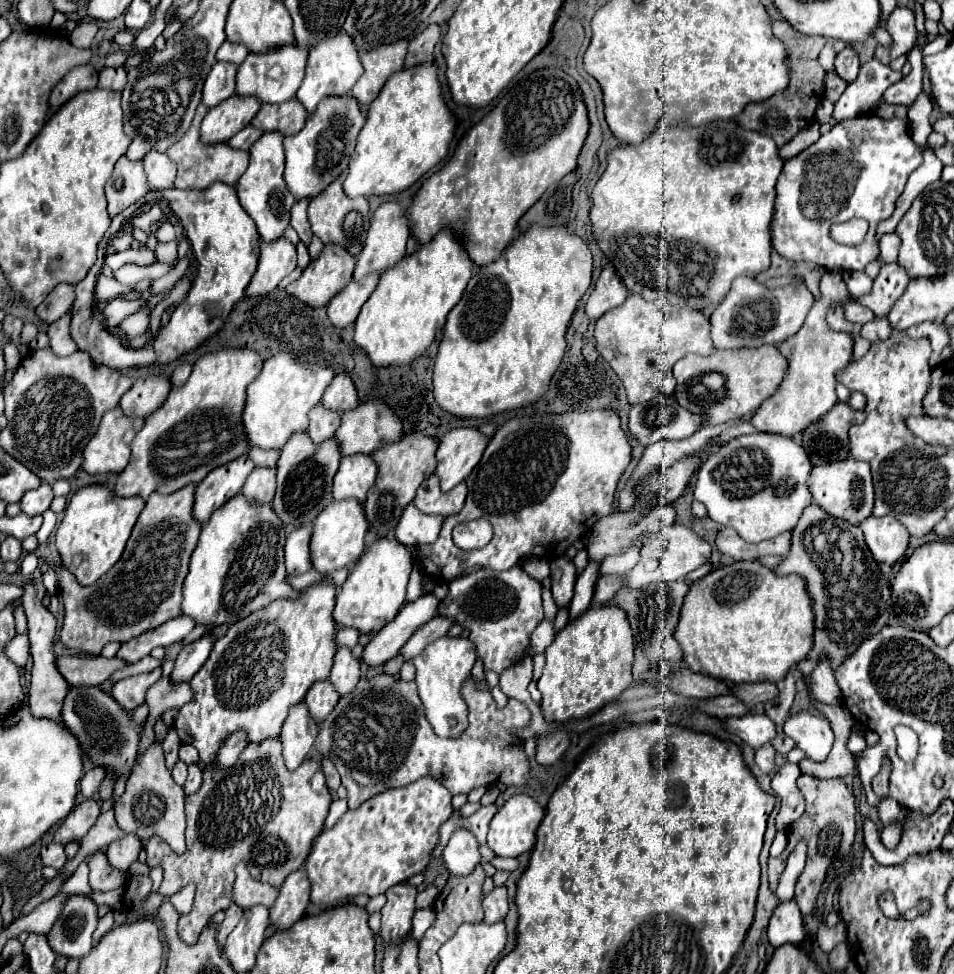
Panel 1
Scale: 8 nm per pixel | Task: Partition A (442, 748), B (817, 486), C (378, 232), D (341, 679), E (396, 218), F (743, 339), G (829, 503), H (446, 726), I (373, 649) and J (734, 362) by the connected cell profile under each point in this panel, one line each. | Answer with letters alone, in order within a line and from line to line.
A
B G
C E
D
F
H
I
J

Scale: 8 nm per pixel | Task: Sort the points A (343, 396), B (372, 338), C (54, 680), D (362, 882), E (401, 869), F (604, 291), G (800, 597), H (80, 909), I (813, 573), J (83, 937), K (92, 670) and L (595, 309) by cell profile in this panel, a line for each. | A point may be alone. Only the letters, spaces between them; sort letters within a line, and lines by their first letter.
A
B
C
D E
F L
G
H J
I
K

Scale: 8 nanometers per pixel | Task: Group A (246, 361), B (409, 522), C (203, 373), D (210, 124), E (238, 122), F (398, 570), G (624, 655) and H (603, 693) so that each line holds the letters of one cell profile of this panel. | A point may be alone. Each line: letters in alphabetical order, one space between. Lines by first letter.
A C
B
D E
F
G H

